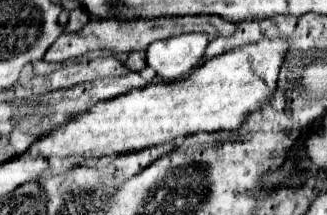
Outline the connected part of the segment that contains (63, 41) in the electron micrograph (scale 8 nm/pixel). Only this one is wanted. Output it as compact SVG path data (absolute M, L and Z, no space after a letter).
M161 16L161 18L139 18L139 20L117 20L117 18L105 18L105 20L89 20L79 32L73 34L61 34L53 46L45 52L47 62L65 62L69 58L83 56L89 50L113 50L113 52L133 52L133 50L145 50L151 42L179 36L185 32L217 32L217 16Z

